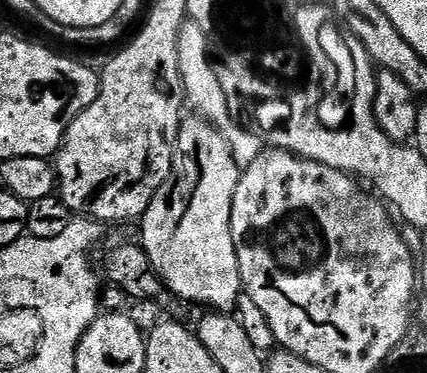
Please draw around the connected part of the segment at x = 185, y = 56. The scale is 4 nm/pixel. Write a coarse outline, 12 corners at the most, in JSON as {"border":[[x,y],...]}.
{"border":[[185,22],[178,41],[182,95],[226,137],[241,169],[266,149],[233,115],[210,39]]}

